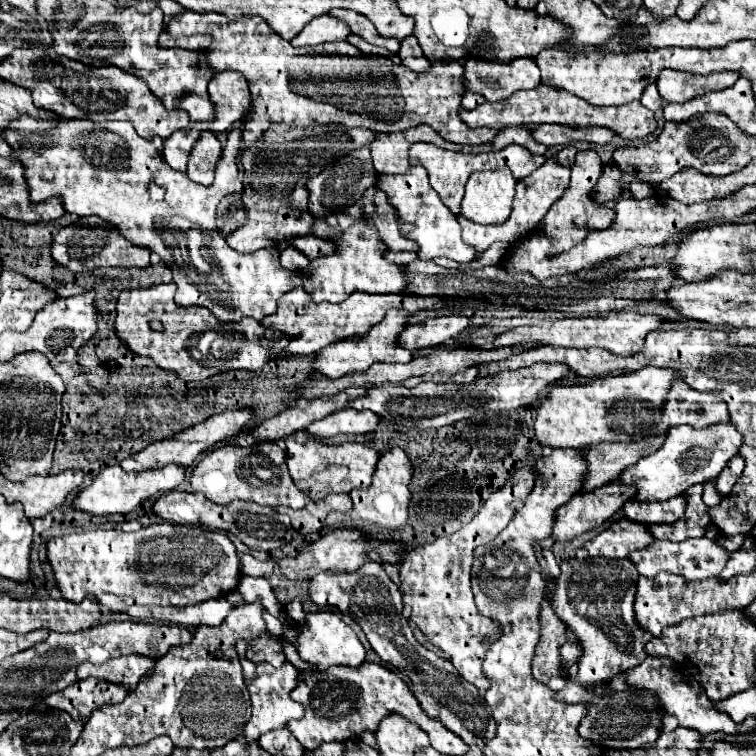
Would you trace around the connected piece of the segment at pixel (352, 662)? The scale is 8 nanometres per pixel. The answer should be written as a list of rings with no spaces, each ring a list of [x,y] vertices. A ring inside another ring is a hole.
[[[319,611],[319,613],[305,613],[307,621],[299,625],[301,637],[299,637],[299,655],[301,659],[317,665],[321,671],[329,669],[331,665],[347,665],[347,667],[359,667],[365,661],[365,649],[353,629],[343,623],[335,613]]]

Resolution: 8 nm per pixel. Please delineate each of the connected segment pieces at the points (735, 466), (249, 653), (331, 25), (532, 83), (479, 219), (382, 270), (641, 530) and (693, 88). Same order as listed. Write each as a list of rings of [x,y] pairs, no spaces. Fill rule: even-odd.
[[[735,455],[735,457],[725,465],[725,469],[721,471],[721,475],[715,479],[715,485],[717,485],[717,489],[719,489],[723,495],[727,495],[727,493],[731,491],[731,487],[737,483],[737,479],[741,477],[743,465],[745,465],[745,463],[741,461],[741,457]]]
[[[265,633],[261,635],[259,639],[253,639],[249,645],[247,645],[247,651],[245,651],[245,657],[251,661],[251,663],[271,663],[273,667],[281,667],[285,663],[285,653],[283,653],[283,639],[281,637],[275,637],[271,633]]]
[[[319,15],[315,19],[311,19],[303,31],[291,39],[293,47],[303,47],[303,45],[319,45],[319,43],[327,43],[327,41],[345,41],[351,35],[351,29],[347,27],[347,23],[343,23],[341,19],[335,19],[331,15]]]
[[[469,59],[465,61],[463,69],[463,87],[485,97],[485,101],[489,103],[505,101],[515,91],[533,89],[541,83],[533,59],[515,59],[509,65],[481,63],[477,59]]]
[[[509,169],[473,173],[465,187],[461,215],[481,225],[505,223],[511,211],[515,185],[517,181]]]
[[[317,217],[311,225],[311,235],[333,241],[335,253],[325,255],[325,259],[313,259],[305,269],[301,269],[301,279],[303,279],[303,289],[311,293],[315,301],[331,301],[331,303],[341,303],[345,301],[351,293],[401,293],[409,295],[407,291],[407,273],[403,265],[389,263],[383,253],[387,251],[387,245],[379,237],[377,229],[373,223],[367,219],[355,221],[349,229],[341,231],[337,227],[327,225],[323,217]]]
[[[623,517],[615,521],[609,529],[599,533],[595,539],[587,541],[583,547],[591,557],[623,559],[629,555],[629,551],[647,547],[649,543],[653,543],[653,535],[649,535],[647,527]]]
[[[665,69],[659,73],[657,89],[667,103],[685,103],[699,95],[727,89],[737,79],[739,75],[733,75],[733,71],[721,71],[721,73],[699,77],[699,75],[689,75],[683,71]]]

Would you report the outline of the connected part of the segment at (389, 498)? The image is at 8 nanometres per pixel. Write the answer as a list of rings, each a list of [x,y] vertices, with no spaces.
[[[393,447],[385,453],[381,453],[373,479],[371,479],[371,487],[353,489],[349,493],[353,499],[353,515],[363,521],[377,521],[379,525],[383,525],[387,529],[399,529],[401,525],[405,525],[407,507],[409,507],[409,499],[411,499],[411,491],[409,491],[411,475],[413,475],[413,467],[403,449]]]

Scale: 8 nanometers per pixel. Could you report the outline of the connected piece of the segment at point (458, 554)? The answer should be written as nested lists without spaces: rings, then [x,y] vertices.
[[[519,467],[513,477],[497,491],[491,493],[489,501],[481,507],[477,517],[461,527],[453,535],[439,537],[435,543],[425,543],[421,547],[415,547],[407,553],[407,557],[401,563],[401,577],[399,577],[399,589],[403,593],[403,605],[409,607],[409,619],[425,633],[425,637],[433,643],[433,647],[447,653],[453,661],[453,667],[457,673],[473,683],[479,691],[487,691],[491,685],[481,671],[481,665],[485,661],[485,645],[483,639],[489,639],[491,643],[501,637],[501,625],[491,619],[479,615],[473,593],[469,587],[471,577],[471,565],[473,565],[473,551],[479,545],[491,543],[509,523],[513,517],[513,511],[509,509],[509,503],[513,499],[525,499],[529,491],[533,489],[535,471],[527,471]]]

